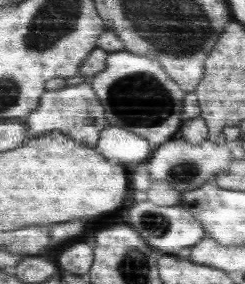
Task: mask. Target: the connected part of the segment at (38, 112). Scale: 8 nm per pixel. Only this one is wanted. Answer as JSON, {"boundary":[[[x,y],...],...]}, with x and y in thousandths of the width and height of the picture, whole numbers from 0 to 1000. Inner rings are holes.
{"boundary":[[[355,285],[314,303],[200,317],[167,342],[167,370],[94,426],[118,444],[122,479],[143,486],[171,482],[184,468],[245,465],[347,514],[392,514],[412,458],[449,444],[424,384],[429,373],[408,359],[392,320]]]}

